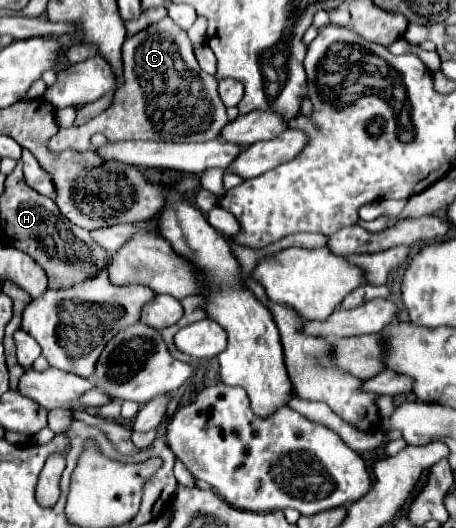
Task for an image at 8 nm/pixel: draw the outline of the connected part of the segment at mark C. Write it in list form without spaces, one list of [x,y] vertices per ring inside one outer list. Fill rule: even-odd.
[[[170,17],[154,23],[148,31],[140,31],[140,35],[126,37],[122,47],[122,63],[124,85],[118,87],[112,107],[86,125],[60,129],[60,133],[50,141],[54,151],[64,151],[68,147],[77,151],[88,150],[94,133],[106,135],[112,143],[128,139],[172,143],[210,141],[218,139],[220,131],[230,123],[226,107],[220,103],[216,91],[216,79],[200,69],[188,33],[172,23]]]

